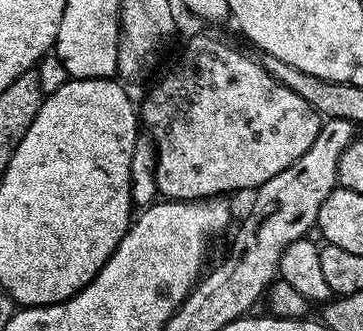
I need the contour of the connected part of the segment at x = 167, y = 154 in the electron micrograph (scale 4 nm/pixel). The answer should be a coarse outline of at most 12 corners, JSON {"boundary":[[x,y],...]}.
{"boundary":[[188,39],[140,102],[176,202],[257,190],[323,121],[257,57]]}

